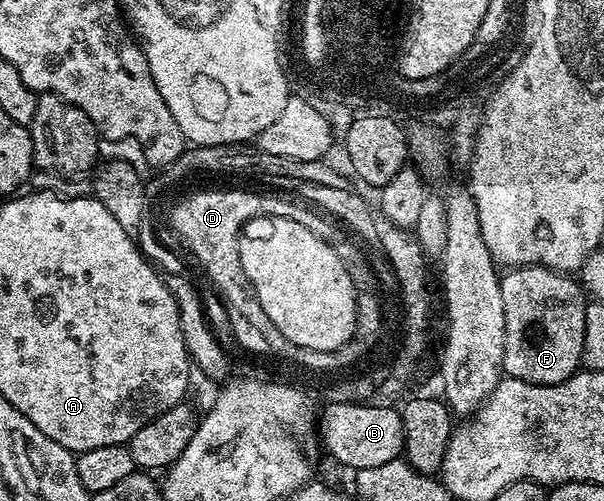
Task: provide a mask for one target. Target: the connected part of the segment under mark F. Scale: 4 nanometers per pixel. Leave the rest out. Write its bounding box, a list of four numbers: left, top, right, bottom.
[501,266,587,386]

